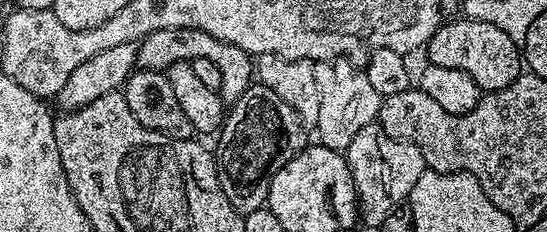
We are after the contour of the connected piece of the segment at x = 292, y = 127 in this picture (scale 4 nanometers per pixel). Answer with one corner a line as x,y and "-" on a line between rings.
255,82
237,98
226,113
223,127
217,133
219,149
214,149
215,169
225,190
225,198
241,214
264,207
269,186
281,170
305,146
305,129
293,106
281,102
273,90

